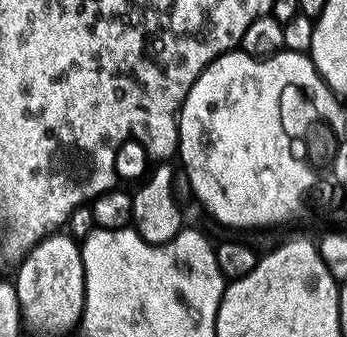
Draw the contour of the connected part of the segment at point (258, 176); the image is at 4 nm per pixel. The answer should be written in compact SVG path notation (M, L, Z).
M240 49L227 51L218 55L208 67L193 81L189 93L177 116L179 121L179 149L177 159L183 162L183 171L187 174L187 183L199 203L219 223L227 227L275 227L278 223L290 224L291 211L295 211L295 199L305 199L305 188L299 184L299 163L295 163L295 155L291 155L291 119L295 119L295 135L299 135L299 87L303 87L303 95L307 99L322 97L329 90L327 82L319 76L310 54L304 52L279 50L267 58L255 58Z

